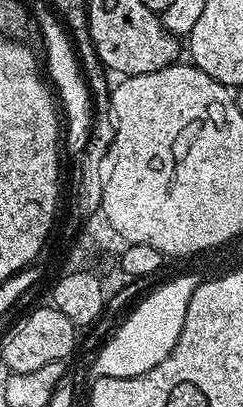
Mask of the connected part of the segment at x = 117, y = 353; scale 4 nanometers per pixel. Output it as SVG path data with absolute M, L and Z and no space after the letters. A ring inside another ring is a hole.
M187 273L161 286L158 284L146 294L107 339L109 341L102 347L89 367L88 382L94 383L105 377L133 378L151 370L157 363L161 363L162 359L167 358L169 351L173 349L180 337L189 299L202 282L202 276Z

